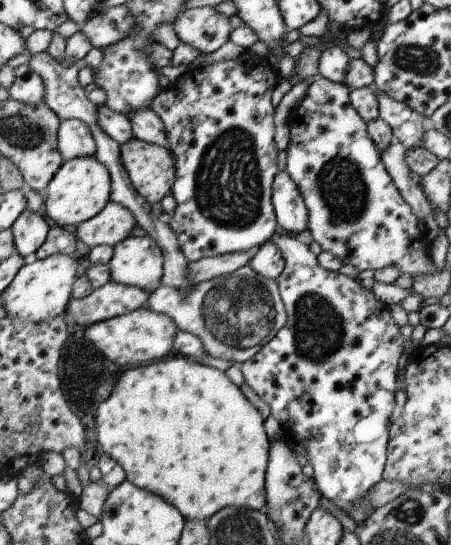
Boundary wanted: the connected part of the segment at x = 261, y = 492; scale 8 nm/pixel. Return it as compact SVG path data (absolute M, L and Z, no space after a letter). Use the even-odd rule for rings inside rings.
M173 354L144 366L123 369L123 371L125 373L121 375L119 383L115 385L111 397L105 403L99 405L96 428L98 444L102 447L103 453L113 458L125 470L127 481L157 494L174 505L186 521L199 520L205 522L220 509L229 506L262 511L265 509L265 482L270 441L263 427L264 420L261 418L259 410L247 400L247 397L241 392L241 388L229 380L225 372L211 366L205 366L200 361L180 354Z

